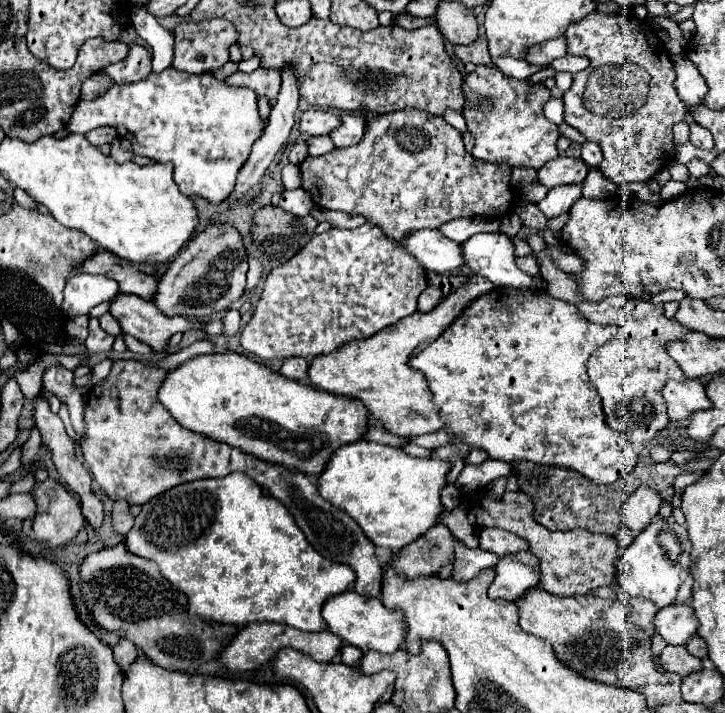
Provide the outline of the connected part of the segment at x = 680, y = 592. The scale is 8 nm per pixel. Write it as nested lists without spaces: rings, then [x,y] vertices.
[[[652,520],[636,538],[634,542],[624,550],[624,554],[616,562],[616,574],[620,588],[626,590],[630,596],[642,596],[652,600],[658,608],[670,606],[670,604],[686,604],[690,600],[692,590],[692,576],[688,572],[690,568],[690,540],[684,526],[670,522],[670,520]]]

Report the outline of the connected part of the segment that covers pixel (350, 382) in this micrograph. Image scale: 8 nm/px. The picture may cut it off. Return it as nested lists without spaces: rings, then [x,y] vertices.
[[[470,274],[468,282],[456,292],[448,294],[434,310],[426,314],[414,312],[412,316],[398,320],[396,324],[380,330],[368,340],[358,340],[348,344],[348,348],[340,348],[336,356],[318,356],[310,362],[308,378],[316,388],[324,392],[362,400],[370,414],[376,420],[384,422],[386,430],[390,430],[392,434],[420,436],[428,432],[438,432],[440,428],[444,428],[444,422],[438,414],[438,406],[434,404],[434,396],[428,388],[426,378],[420,374],[420,370],[412,368],[408,360],[422,348],[426,348],[432,340],[436,340],[472,300],[488,294],[492,288],[494,284],[484,276]]]

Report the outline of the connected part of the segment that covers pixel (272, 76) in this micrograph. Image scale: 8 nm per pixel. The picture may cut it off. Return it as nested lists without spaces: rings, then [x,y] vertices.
[[[258,68],[254,72],[250,72],[250,74],[236,72],[236,74],[226,78],[226,84],[230,84],[230,86],[246,86],[246,88],[258,92],[258,96],[276,98],[278,90],[280,90],[280,72],[276,68]]]

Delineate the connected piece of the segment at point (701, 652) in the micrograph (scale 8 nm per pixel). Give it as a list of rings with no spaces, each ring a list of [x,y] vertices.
[[[692,636],[688,642],[686,642],[686,650],[692,654],[692,656],[698,656],[698,658],[706,658],[706,642],[700,638],[700,636]]]

